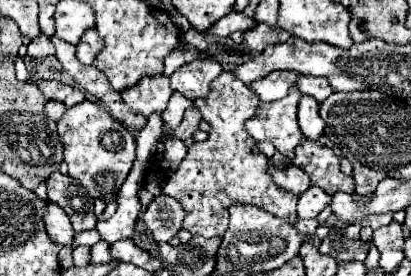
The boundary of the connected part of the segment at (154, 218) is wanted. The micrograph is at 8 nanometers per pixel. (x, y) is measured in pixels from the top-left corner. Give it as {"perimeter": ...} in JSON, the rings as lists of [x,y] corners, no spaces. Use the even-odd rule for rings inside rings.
{"perimeter":[[[158,195],[144,211],[144,223],[148,227],[148,233],[158,243],[168,243],[172,237],[176,237],[176,233],[182,229],[182,221],[182,205],[168,195]]]}

